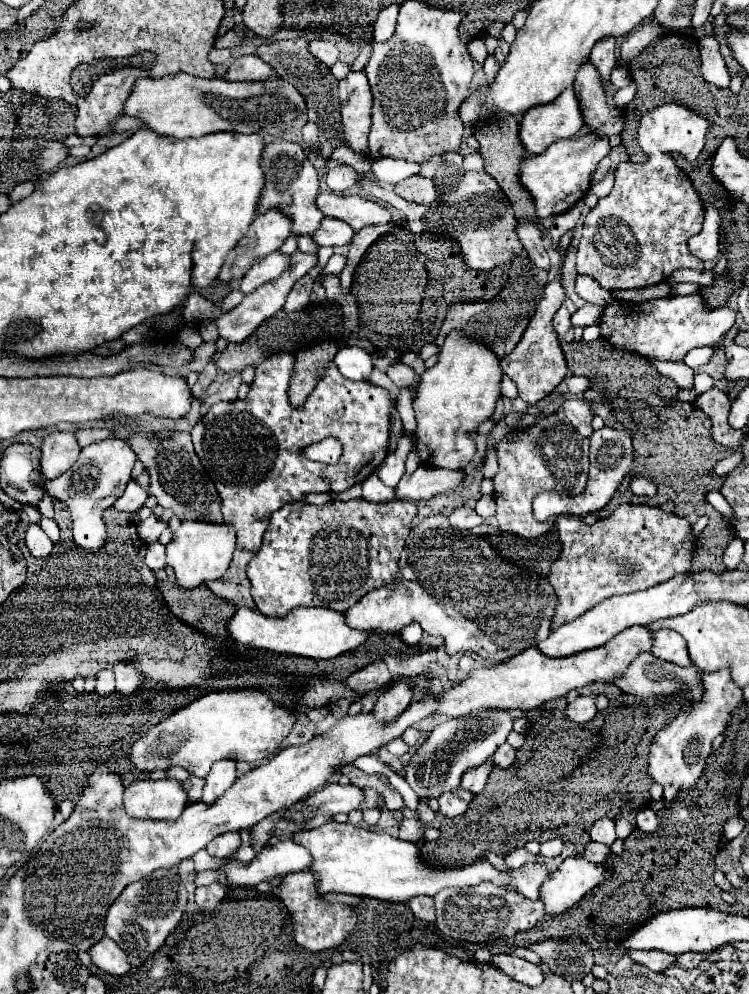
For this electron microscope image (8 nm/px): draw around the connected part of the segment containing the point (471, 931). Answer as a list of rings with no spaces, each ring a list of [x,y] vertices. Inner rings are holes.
[[[483,882],[473,888],[463,890],[441,890],[435,896],[437,906],[437,928],[459,942],[473,942],[473,944],[487,944],[499,938],[515,936],[521,930],[533,928],[543,916],[545,906],[541,900],[531,902],[519,898],[519,894],[507,894],[507,890],[499,890],[497,886],[489,886],[491,882]]]

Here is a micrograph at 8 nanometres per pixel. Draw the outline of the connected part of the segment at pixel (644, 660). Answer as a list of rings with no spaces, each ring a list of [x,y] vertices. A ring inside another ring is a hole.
[[[641,652],[623,674],[615,676],[615,684],[627,692],[627,694],[635,694],[637,698],[651,698],[651,696],[667,696],[667,694],[685,694],[691,702],[697,700],[703,692],[703,684],[701,684],[701,672],[695,666],[687,666],[687,668],[679,668],[673,666],[671,662],[659,660],[649,652]]]

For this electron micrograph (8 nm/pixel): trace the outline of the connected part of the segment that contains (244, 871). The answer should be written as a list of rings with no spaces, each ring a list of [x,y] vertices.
[[[279,840],[251,862],[231,860],[229,866],[221,868],[233,886],[255,886],[269,878],[277,878],[289,872],[301,872],[311,866],[311,854],[303,852],[303,846],[293,840]]]

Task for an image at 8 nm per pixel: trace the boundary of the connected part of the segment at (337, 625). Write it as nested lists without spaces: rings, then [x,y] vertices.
[[[239,608],[235,616],[229,620],[229,634],[235,642],[251,648],[263,648],[277,654],[303,656],[313,660],[335,658],[347,650],[357,648],[367,640],[365,630],[347,626],[345,614],[329,608],[297,608],[291,610],[287,618],[269,618],[265,614],[259,614],[259,610]]]

